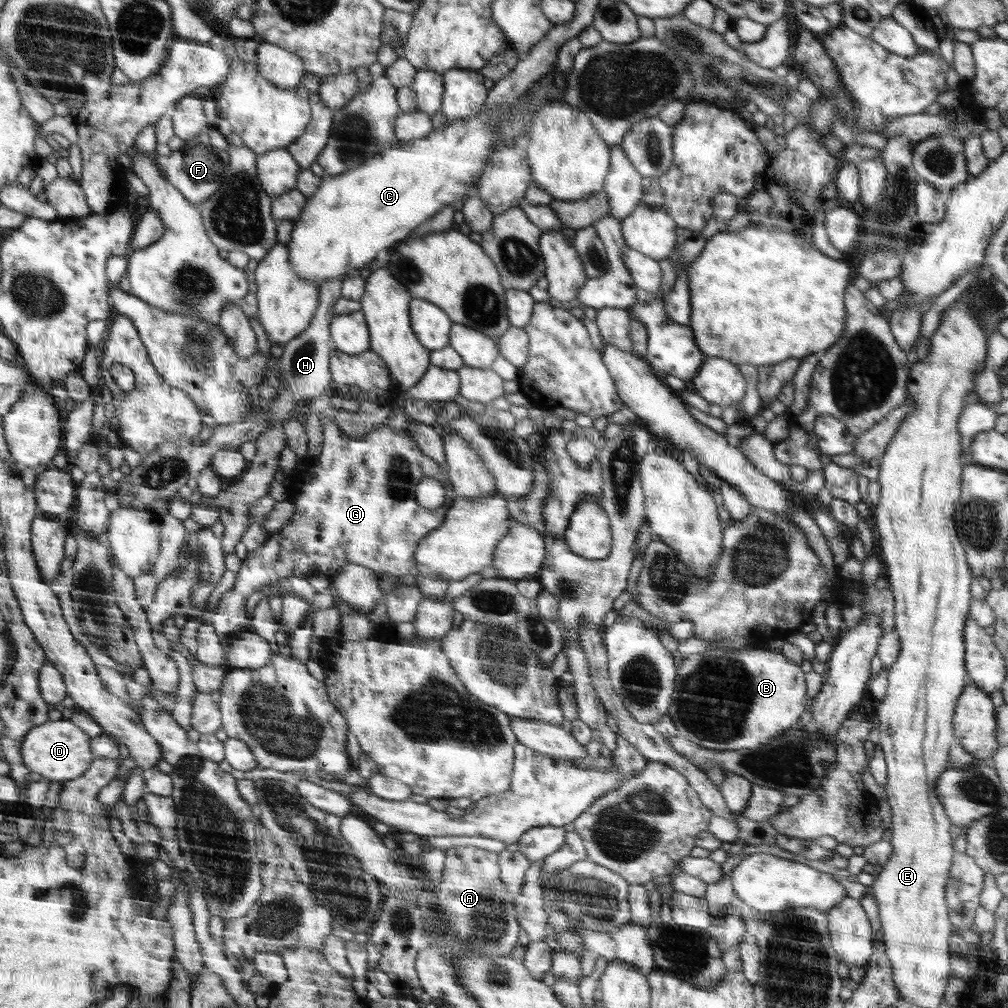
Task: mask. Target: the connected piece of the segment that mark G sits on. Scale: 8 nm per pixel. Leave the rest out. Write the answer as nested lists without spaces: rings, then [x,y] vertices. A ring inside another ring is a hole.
[[[332,420],[323,425],[323,433],[323,447],[318,463],[313,465],[304,478],[294,480],[289,488],[288,503],[293,506],[295,514],[289,520],[288,526],[268,536],[268,541],[260,549],[250,552],[242,560],[242,567],[236,574],[233,589],[223,594],[220,605],[208,620],[221,641],[230,642],[236,639],[238,634],[235,634],[235,631],[250,624],[245,615],[248,598],[273,582],[292,576],[308,580],[318,574],[324,574],[329,578],[350,564],[372,568],[372,571],[383,575],[384,578],[394,580],[401,579],[404,575],[419,575],[415,561],[416,548],[419,547],[420,541],[443,524],[446,512],[449,511],[446,510],[446,506],[451,508],[452,495],[448,488],[451,480],[447,467],[424,454],[406,430],[391,430],[386,424],[374,427],[362,437],[354,437],[344,432]],[[422,477],[434,477],[443,484],[445,501],[439,508],[424,510],[416,504],[414,488]]]

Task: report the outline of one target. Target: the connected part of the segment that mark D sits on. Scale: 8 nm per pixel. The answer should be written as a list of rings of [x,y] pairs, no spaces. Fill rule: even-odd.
[[[70,719],[46,721],[42,726],[37,726],[28,731],[24,736],[21,746],[21,755],[24,764],[31,772],[38,772],[50,781],[60,783],[71,782],[82,776],[88,770],[92,755],[90,736],[74,726]]]

